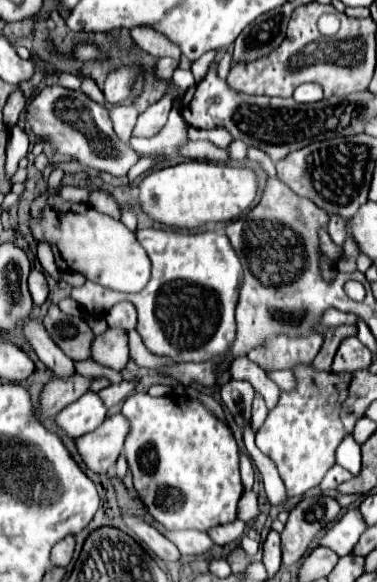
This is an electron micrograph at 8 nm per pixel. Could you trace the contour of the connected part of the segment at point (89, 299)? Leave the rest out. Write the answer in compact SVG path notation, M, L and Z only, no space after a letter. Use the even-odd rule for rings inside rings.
M137 229L137 241L147 251L153 271L151 279L139 293L119 293L99 283L85 281L81 287L71 289L71 299L75 299L91 315L105 315L115 303L131 301L137 307L137 331L145 347L163 357L171 357L175 363L187 361L209 361L217 355L229 351L229 345L235 339L235 305L241 289L241 263L221 229L205 229L199 233L171 231L171 229Z

